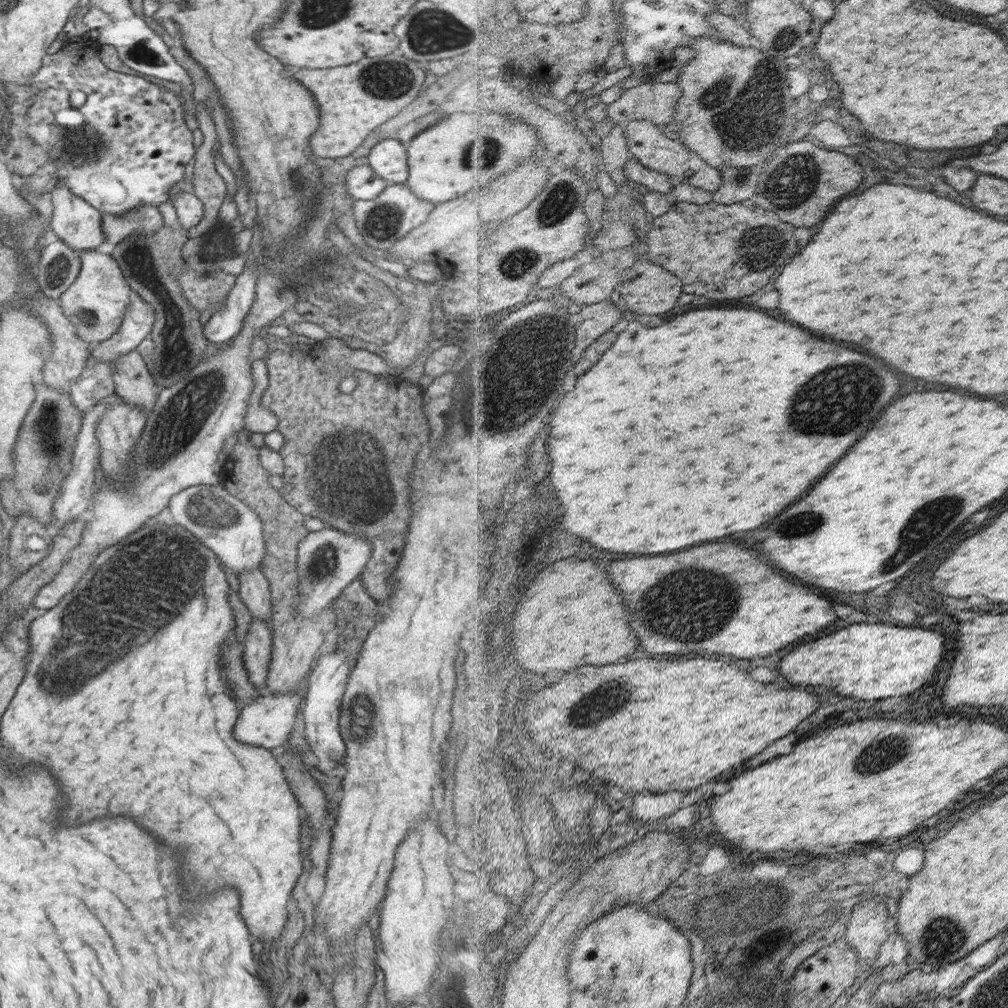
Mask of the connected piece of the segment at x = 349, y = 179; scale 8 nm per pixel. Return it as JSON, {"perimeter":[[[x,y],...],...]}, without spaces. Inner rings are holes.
{"perimeter":[[[369,164],[354,166],[347,171],[344,180],[346,192],[352,198],[366,201],[376,198],[387,184],[388,182],[378,176]]]}

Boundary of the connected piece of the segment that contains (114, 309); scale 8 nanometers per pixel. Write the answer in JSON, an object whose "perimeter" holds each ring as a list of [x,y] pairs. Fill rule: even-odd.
{"perimeter":[[[97,249],[80,251],[81,269],[76,280],[58,298],[63,313],[76,325],[80,341],[91,345],[109,341],[109,339],[120,329],[126,309],[131,303],[133,292],[120,270],[119,264],[112,255],[102,254]]]}

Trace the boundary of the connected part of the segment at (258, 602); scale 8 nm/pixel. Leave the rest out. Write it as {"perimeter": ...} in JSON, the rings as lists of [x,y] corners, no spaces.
{"perimeter":[[[261,567],[251,571],[240,573],[237,578],[240,581],[239,595],[244,605],[251,612],[252,617],[258,617],[267,622],[272,629],[271,612],[273,603],[270,601],[271,585],[261,571]]]}

